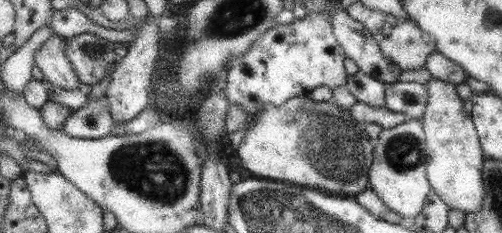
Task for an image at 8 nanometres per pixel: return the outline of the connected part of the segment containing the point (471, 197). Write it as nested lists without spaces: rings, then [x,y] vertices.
[[[432,78],[427,86],[429,86],[429,102],[422,119],[424,120],[427,146],[426,165],[428,166],[430,184],[433,190],[438,193],[438,196],[451,209],[462,211],[464,214],[478,212],[483,207],[486,194],[483,175],[486,156],[484,155],[483,148],[480,148],[480,142],[478,142],[479,133],[477,128],[474,128],[474,124],[472,124],[473,118],[466,118],[468,114],[464,112],[463,98],[460,98],[460,95],[456,92],[454,84]]]

